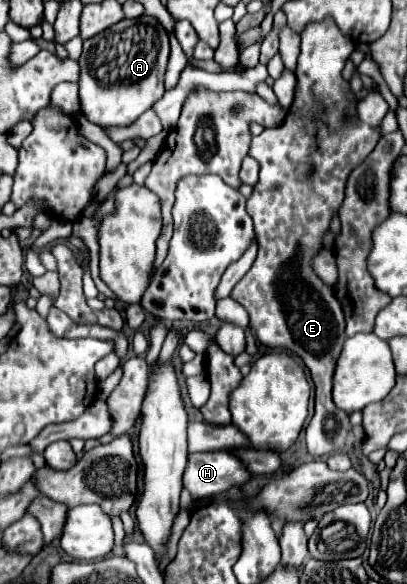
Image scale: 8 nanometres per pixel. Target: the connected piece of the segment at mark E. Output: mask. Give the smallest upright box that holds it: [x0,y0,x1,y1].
[231,20,379,458]

